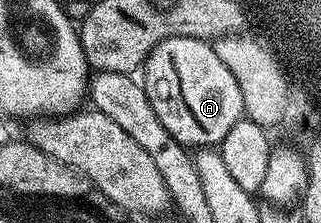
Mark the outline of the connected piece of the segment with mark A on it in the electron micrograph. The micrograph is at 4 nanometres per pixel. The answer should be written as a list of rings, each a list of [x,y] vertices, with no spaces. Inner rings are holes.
[[[180,36],[159,41],[140,68],[140,82],[146,89],[146,96],[156,111],[156,117],[160,117],[160,125],[164,125],[164,129],[168,129],[168,133],[172,133],[172,137],[176,137],[176,141],[187,148],[210,149],[221,144],[228,129],[232,129],[232,125],[243,118],[240,85],[224,61],[216,57],[213,46],[207,41]]]

